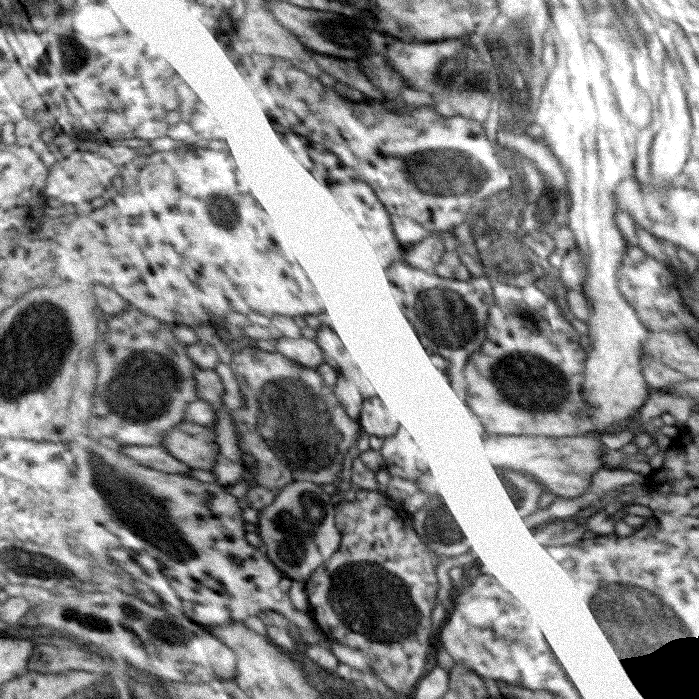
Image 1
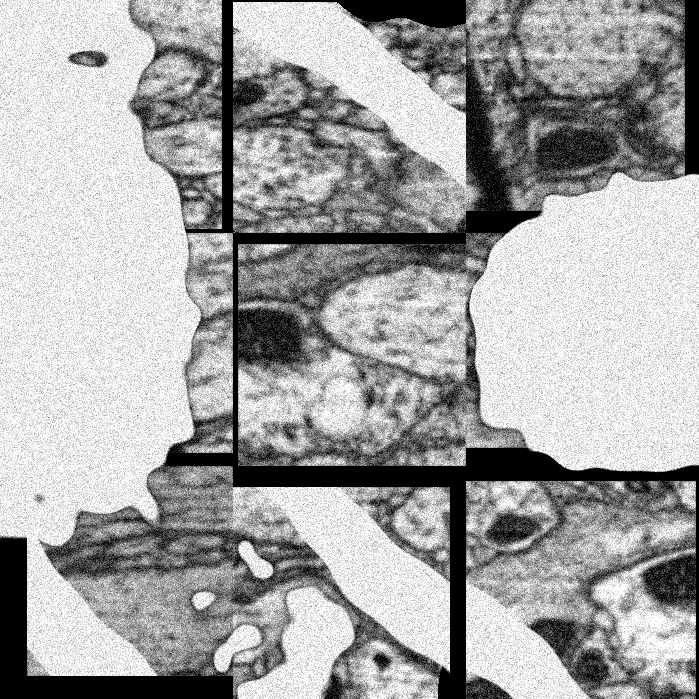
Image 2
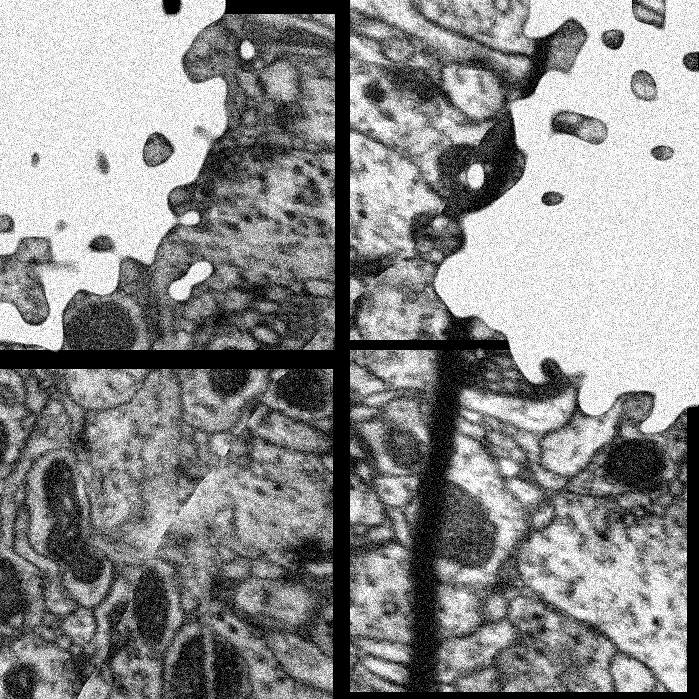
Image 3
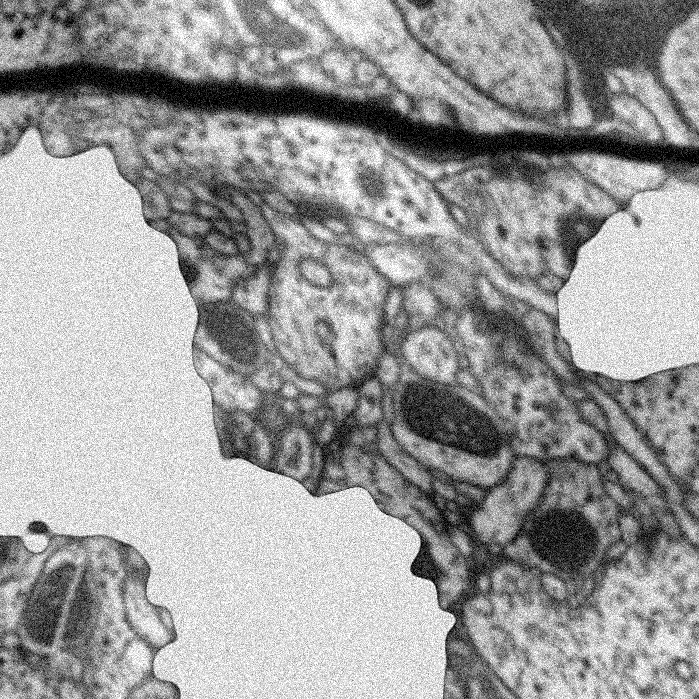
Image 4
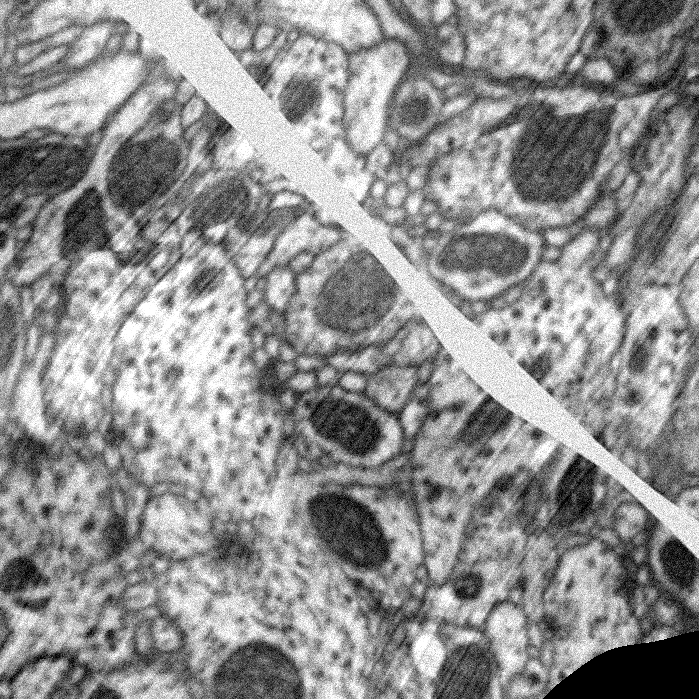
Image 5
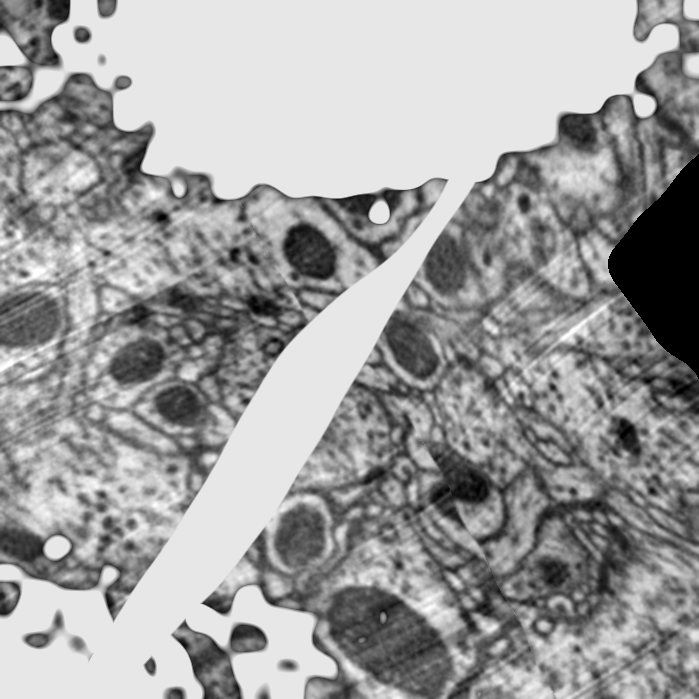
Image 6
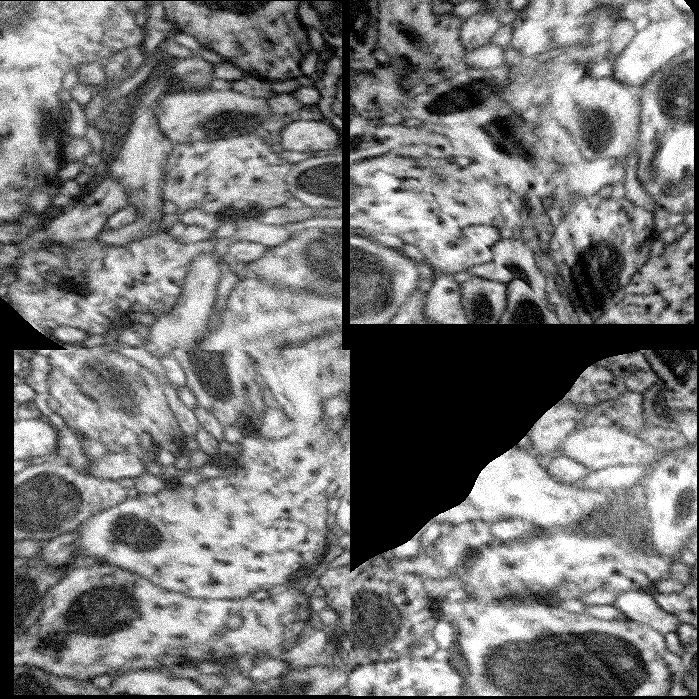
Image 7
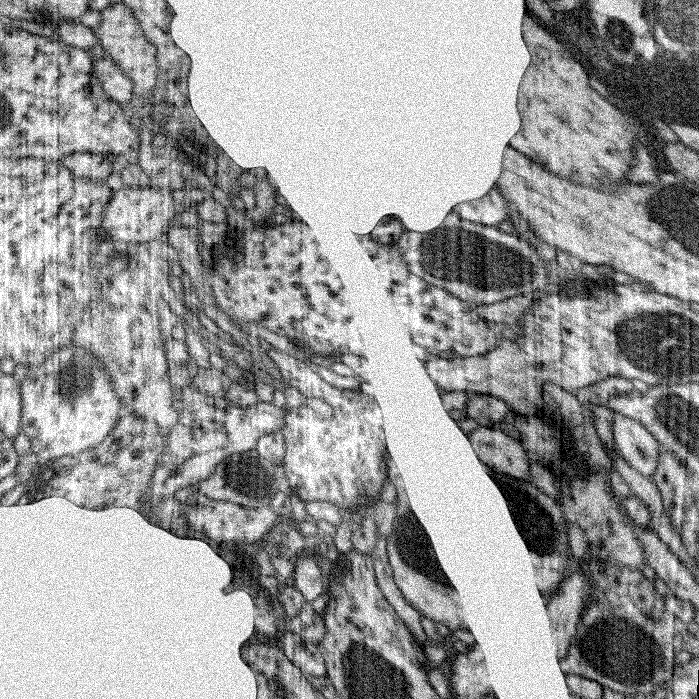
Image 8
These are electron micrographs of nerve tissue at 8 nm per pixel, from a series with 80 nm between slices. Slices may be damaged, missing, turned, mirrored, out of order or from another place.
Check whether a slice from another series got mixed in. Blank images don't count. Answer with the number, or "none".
2

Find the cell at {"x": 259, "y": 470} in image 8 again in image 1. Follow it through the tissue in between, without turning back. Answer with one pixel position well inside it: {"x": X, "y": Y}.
{"x": 195, "y": 444}

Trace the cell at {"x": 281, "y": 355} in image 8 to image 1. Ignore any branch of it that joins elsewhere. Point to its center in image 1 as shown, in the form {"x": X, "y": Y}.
{"x": 297, "y": 424}

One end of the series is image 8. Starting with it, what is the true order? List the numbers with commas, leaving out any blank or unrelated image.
8, 4, 3, 6, 7, 5, 1

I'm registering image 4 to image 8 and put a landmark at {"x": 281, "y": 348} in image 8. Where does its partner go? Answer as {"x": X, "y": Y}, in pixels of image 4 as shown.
{"x": 272, "y": 199}

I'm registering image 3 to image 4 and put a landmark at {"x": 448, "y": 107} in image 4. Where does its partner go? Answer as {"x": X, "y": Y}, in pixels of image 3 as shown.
{"x": 484, "y": 75}

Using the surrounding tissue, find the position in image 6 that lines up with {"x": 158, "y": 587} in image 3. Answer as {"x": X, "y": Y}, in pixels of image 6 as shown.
{"x": 4, "y": 589}

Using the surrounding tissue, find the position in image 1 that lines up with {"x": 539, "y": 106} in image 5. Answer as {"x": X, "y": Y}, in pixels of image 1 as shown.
{"x": 420, "y": 632}

